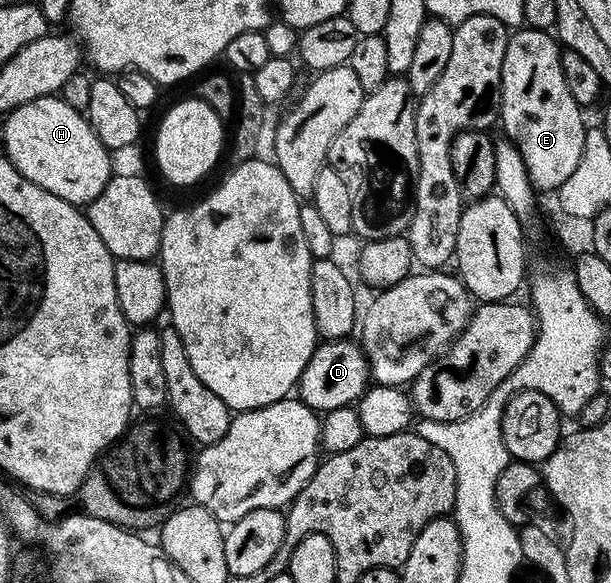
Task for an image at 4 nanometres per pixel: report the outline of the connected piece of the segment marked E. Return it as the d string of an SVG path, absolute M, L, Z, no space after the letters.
M527 26L511 33L500 75L498 120L524 159L532 187L555 193L582 158L586 123L580 113L582 105L570 98L570 86L562 74L561 45L550 37L548 32Z

